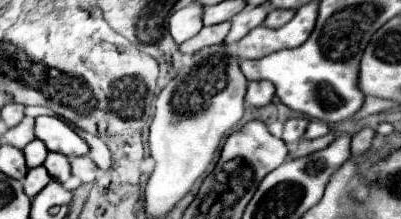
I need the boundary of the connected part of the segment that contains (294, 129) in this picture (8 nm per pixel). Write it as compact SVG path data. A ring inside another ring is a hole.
M289 118L285 122L285 132L283 132L283 140L287 144L291 142L297 142L299 138L303 138L305 134L305 128L307 128L307 122L297 122L297 118Z

